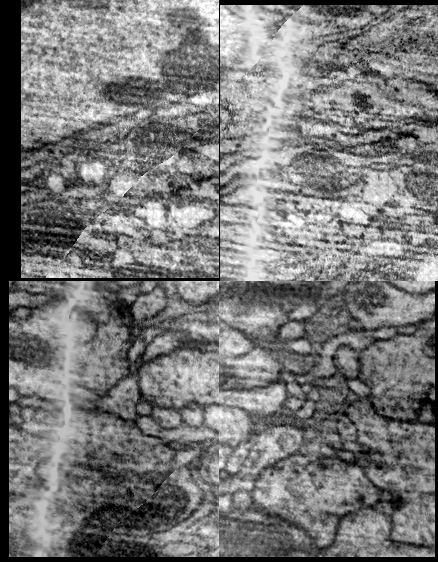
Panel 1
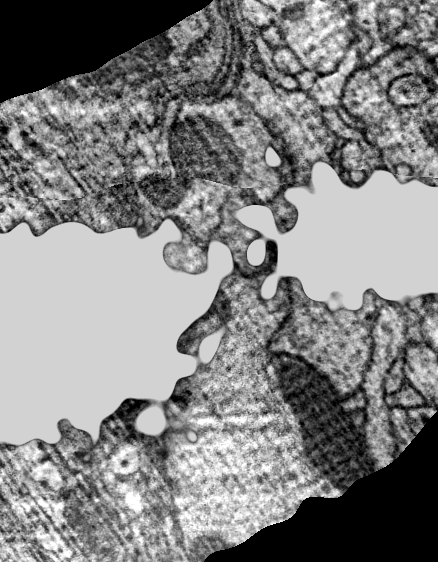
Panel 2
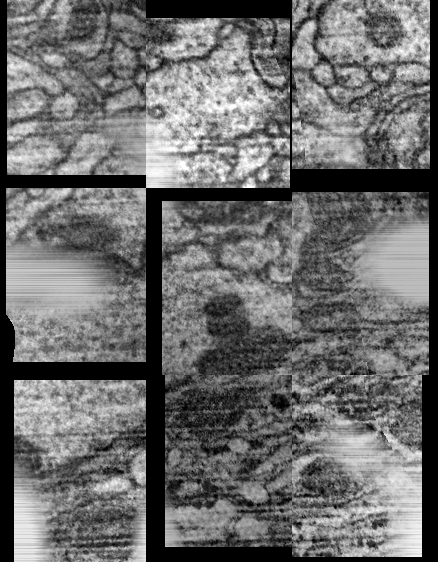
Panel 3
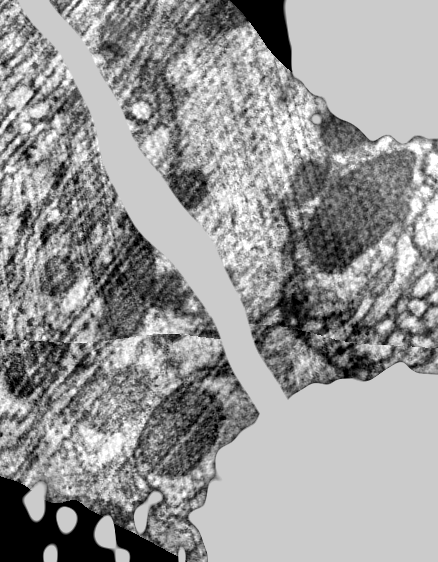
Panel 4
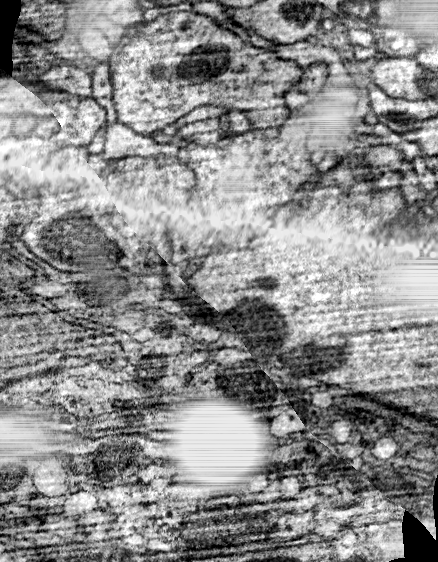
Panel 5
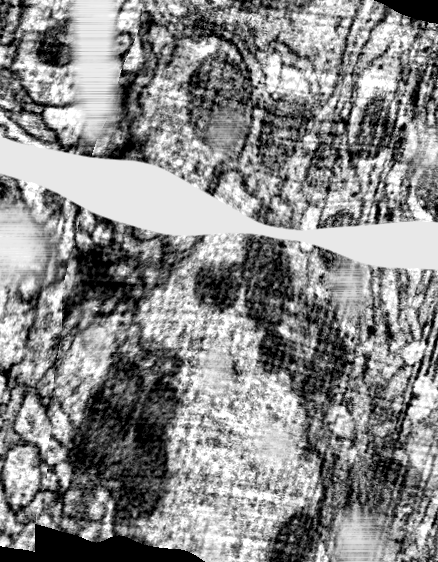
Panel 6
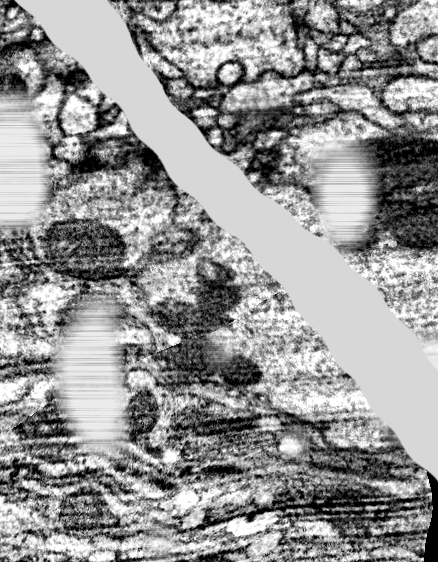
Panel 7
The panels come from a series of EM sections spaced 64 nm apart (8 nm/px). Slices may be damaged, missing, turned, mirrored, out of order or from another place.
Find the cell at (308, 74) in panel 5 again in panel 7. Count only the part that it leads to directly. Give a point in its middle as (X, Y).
(321, 15)

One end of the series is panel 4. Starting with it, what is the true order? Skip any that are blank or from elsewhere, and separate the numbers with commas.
4, 7, 6, 3, 2, 1, 5

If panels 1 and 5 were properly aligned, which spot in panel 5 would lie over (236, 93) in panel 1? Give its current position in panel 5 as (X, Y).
(187, 355)

